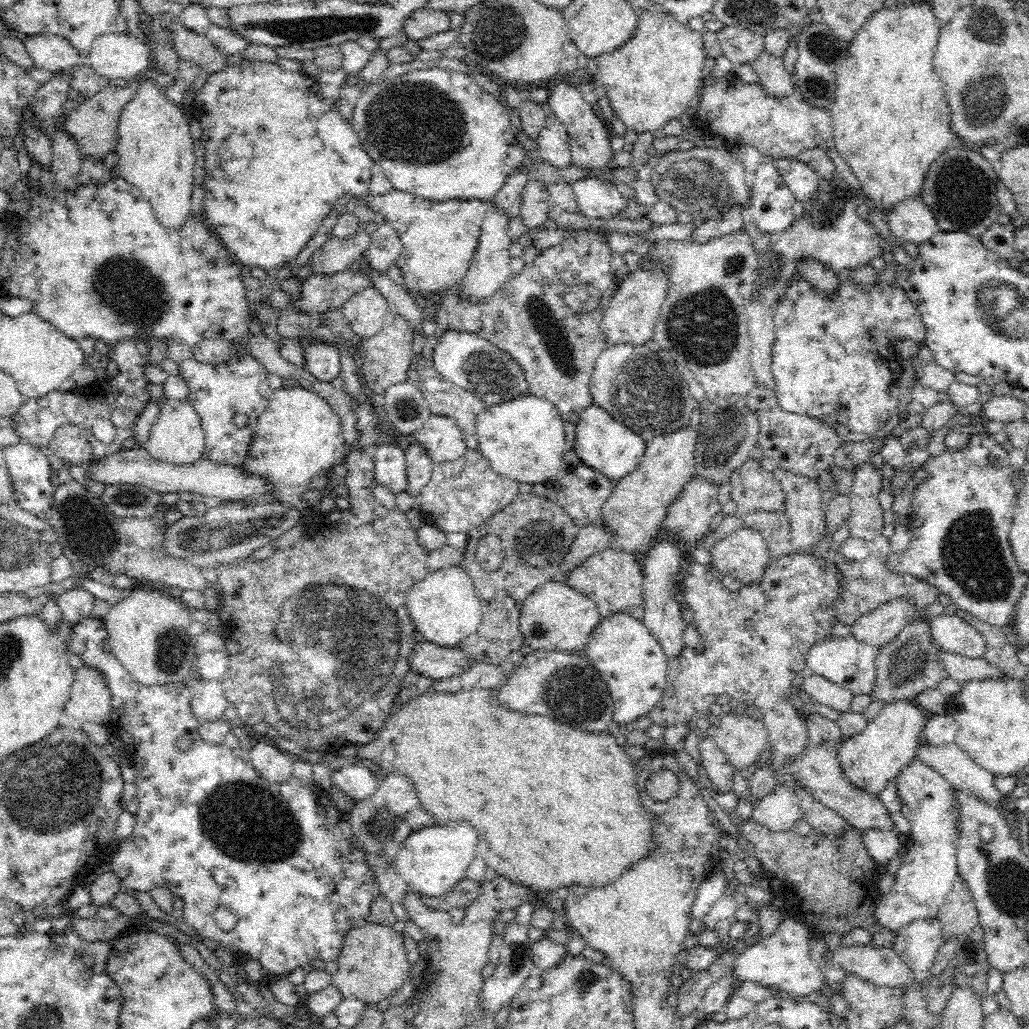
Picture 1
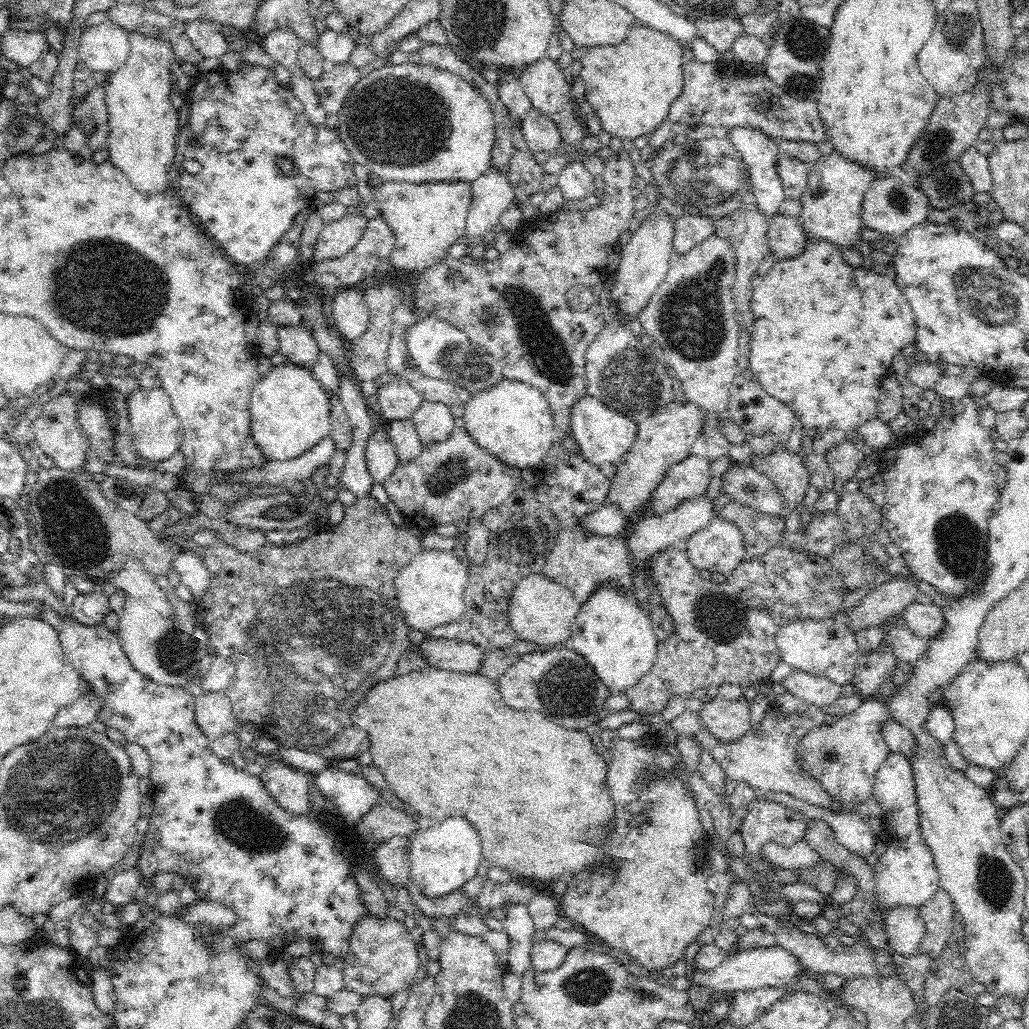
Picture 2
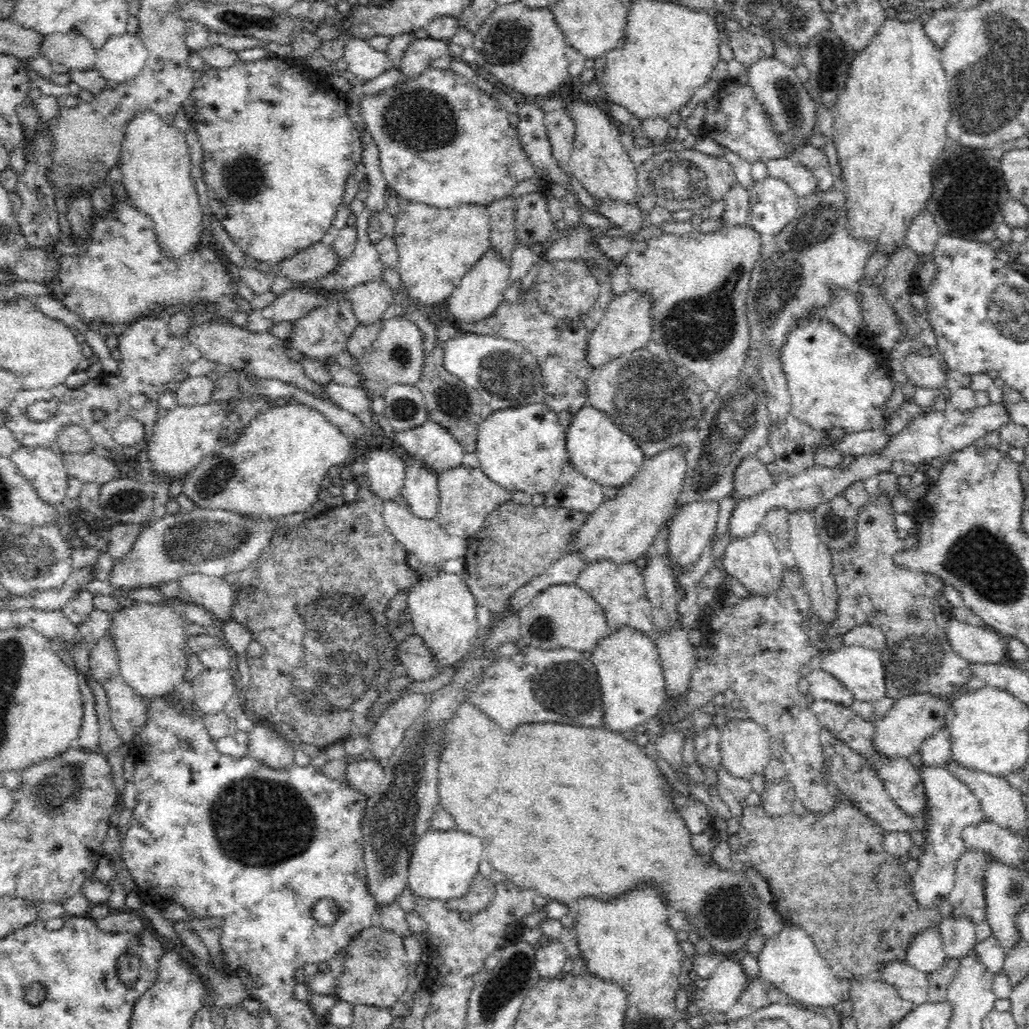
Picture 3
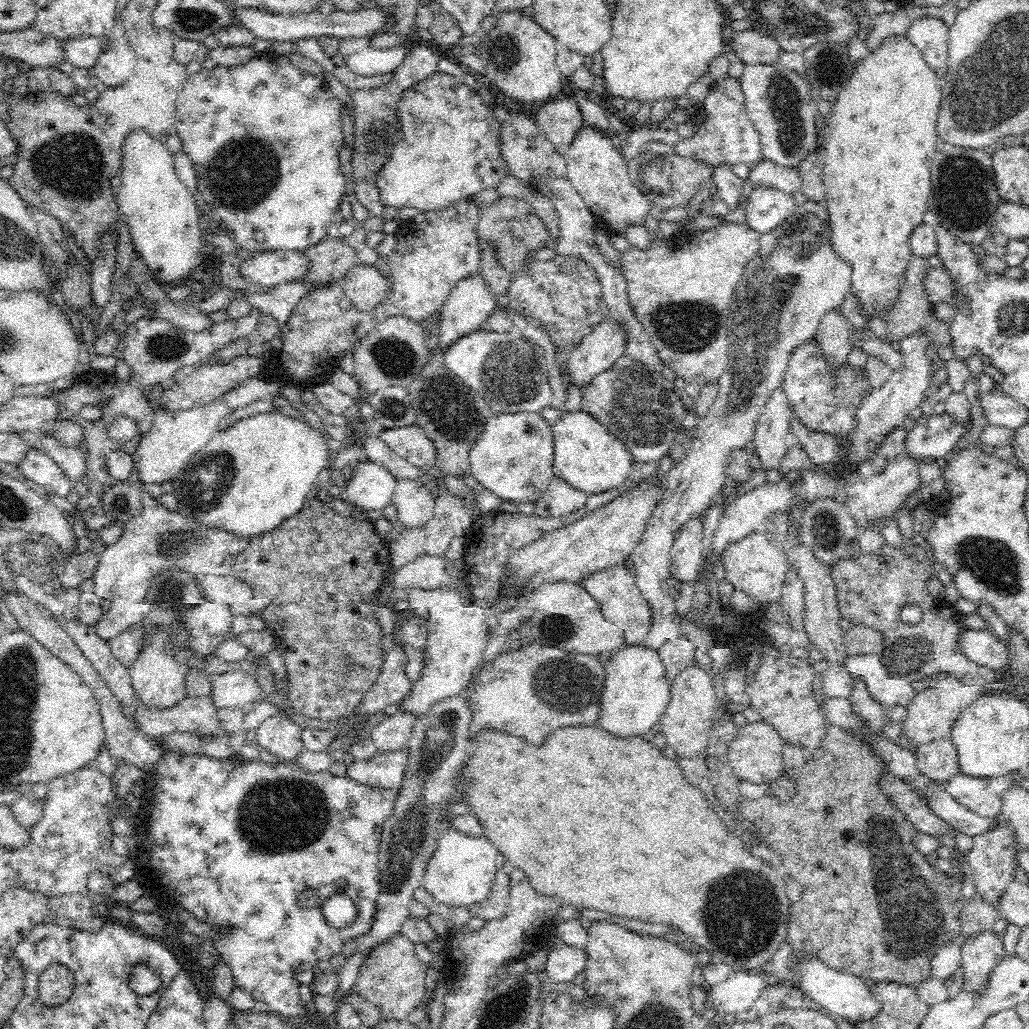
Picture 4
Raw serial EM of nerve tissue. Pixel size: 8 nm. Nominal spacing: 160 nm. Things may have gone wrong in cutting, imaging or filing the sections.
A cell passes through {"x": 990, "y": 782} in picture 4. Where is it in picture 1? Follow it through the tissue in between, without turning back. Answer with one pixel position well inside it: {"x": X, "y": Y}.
{"x": 932, "y": 806}

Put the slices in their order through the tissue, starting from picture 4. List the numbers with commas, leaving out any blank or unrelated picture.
4, 3, 1, 2

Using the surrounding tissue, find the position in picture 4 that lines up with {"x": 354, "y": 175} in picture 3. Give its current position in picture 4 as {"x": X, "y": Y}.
{"x": 345, "y": 174}

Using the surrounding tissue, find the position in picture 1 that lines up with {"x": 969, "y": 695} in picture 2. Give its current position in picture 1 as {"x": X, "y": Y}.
{"x": 981, "y": 701}

